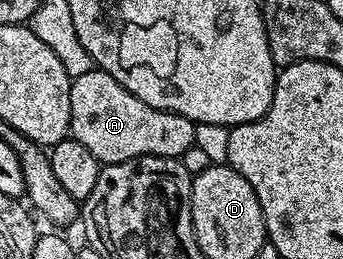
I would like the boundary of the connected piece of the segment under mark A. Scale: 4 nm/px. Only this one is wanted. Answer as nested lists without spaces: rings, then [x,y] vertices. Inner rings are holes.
[[[92,70],[89,74],[81,74],[72,79],[69,90],[69,114],[71,115],[70,139],[81,142],[81,146],[85,146],[85,150],[89,150],[89,154],[93,154],[93,158],[97,158],[100,165],[116,164],[142,156],[182,158],[185,150],[195,147],[195,121],[181,114],[166,112],[141,102],[137,94],[125,90],[125,86],[121,86],[121,82],[117,82],[117,78],[113,78],[107,72]]]

